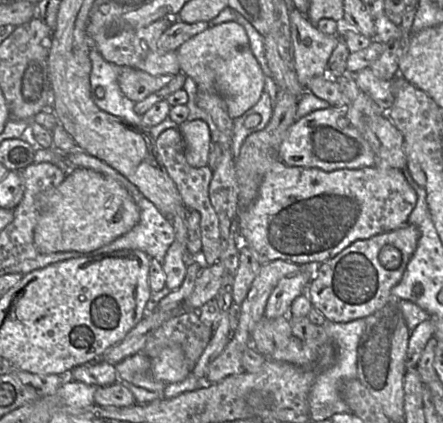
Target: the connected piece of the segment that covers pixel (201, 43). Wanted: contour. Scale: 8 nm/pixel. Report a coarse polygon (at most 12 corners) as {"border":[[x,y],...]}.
{"border":[[214,24],[176,50],[181,72],[225,101],[252,108],[265,75],[245,29]]}

